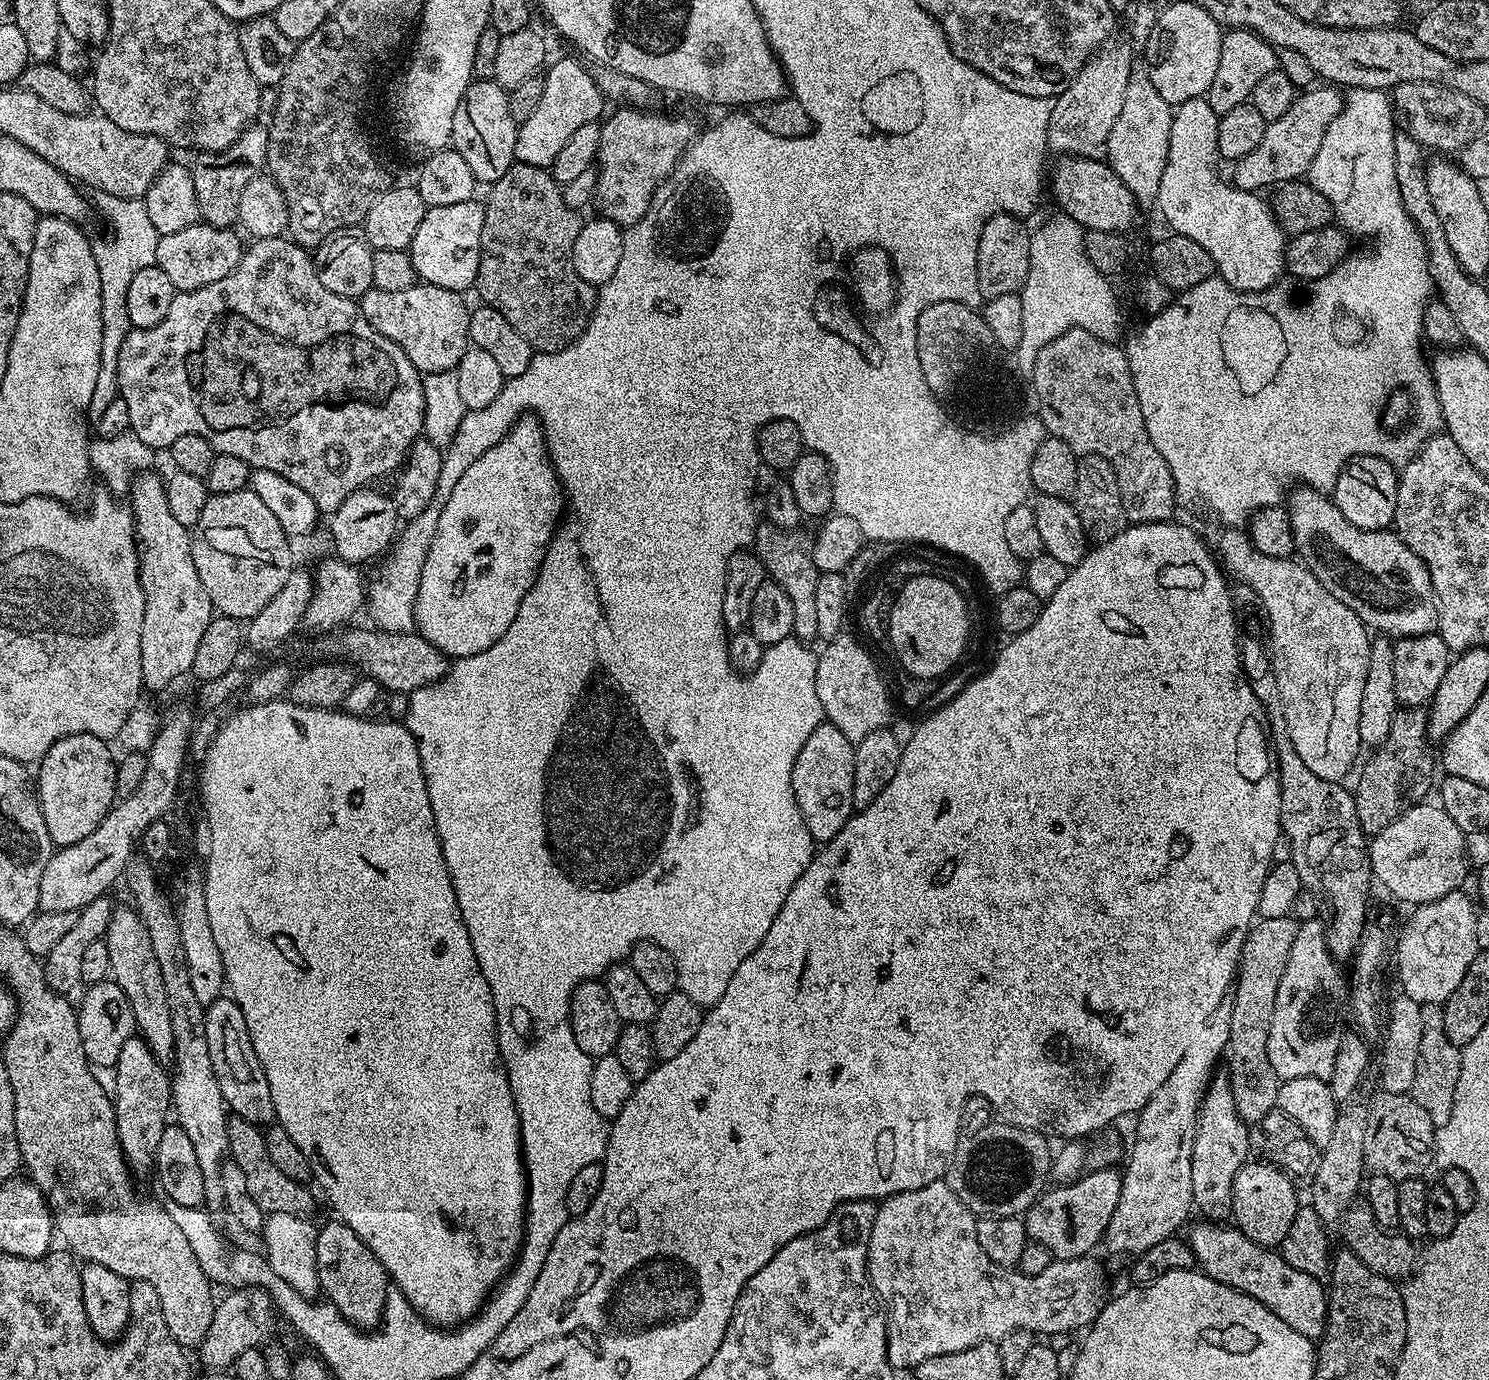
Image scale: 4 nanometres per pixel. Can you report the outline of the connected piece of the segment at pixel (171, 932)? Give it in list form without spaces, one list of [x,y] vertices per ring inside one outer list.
[[[136,858],[125,870],[122,880],[123,883],[128,883],[128,892],[132,895],[131,907],[135,908],[140,915],[140,921],[144,924],[146,934],[150,934],[150,943],[154,954],[158,958],[158,967],[162,969],[162,979],[164,985],[166,985],[166,995],[168,995],[170,1005],[170,1023],[174,1026],[174,1058],[172,1059],[174,1071],[171,1073],[174,1120],[182,1130],[186,1130],[186,1134],[190,1137],[190,1143],[194,1146],[194,1154],[198,1158],[198,1166],[202,1166],[204,1199],[209,1209],[216,1210],[224,1203],[220,1171],[223,1170],[228,1156],[228,1121],[230,1113],[227,1104],[224,1103],[222,1098],[218,1078],[214,1078],[214,1062],[210,1062],[210,1046],[206,1046],[206,1022],[204,1021],[206,1005],[198,1002],[198,997],[194,995],[190,983],[190,970],[186,967],[186,954],[182,951],[182,934],[178,926],[174,900],[173,897],[171,900],[164,893],[163,886],[156,881],[155,871],[157,872],[157,869],[149,861]]]

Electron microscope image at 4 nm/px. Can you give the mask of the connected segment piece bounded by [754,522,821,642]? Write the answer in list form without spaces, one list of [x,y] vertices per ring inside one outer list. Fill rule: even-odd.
[[[767,522],[756,525],[754,551],[764,563],[764,571],[782,590],[786,590],[786,598],[790,598],[790,607],[794,609],[794,626],[792,636],[805,642],[815,641],[818,637],[818,621],[816,620],[815,597],[820,571],[814,566],[811,531],[804,532],[800,528],[779,528]]]

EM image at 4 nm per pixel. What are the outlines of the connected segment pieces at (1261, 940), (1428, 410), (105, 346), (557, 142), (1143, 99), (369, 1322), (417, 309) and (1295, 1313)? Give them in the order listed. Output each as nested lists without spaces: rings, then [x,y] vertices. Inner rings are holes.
[[[1291,915],[1257,919],[1248,929],[1240,951],[1240,966],[1230,996],[1232,1013],[1226,1075],[1234,1094],[1234,1106],[1238,1106],[1238,1114],[1249,1126],[1257,1124],[1276,1108],[1281,1079],[1274,1066],[1270,1066],[1270,1022],[1274,1018],[1274,1002],[1278,1002],[1278,986],[1282,982],[1282,974],[1286,974],[1286,962],[1290,962],[1290,946],[1294,946],[1294,934],[1298,934],[1299,929],[1300,924]]]
[[[1379,88],[1351,89],[1344,96],[1344,109],[1334,118],[1334,122],[1330,122],[1326,130],[1326,138],[1322,138],[1322,146],[1318,146],[1318,154],[1314,154],[1314,162],[1306,177],[1307,183],[1328,199],[1332,207],[1332,215],[1339,221],[1342,228],[1354,236],[1356,234],[1374,238],[1371,252],[1351,253],[1330,275],[1324,278],[1307,282],[1293,282],[1291,279],[1284,278],[1273,284],[1271,288],[1260,292],[1239,292],[1221,278],[1198,282],[1198,286],[1187,288],[1185,292],[1179,293],[1172,304],[1166,306],[1160,313],[1149,315],[1145,319],[1145,324],[1129,338],[1128,344],[1126,343],[1130,374],[1134,382],[1134,390],[1138,394],[1138,406],[1142,406],[1146,434],[1150,434],[1150,442],[1158,446],[1158,454],[1166,458],[1166,466],[1170,466],[1177,501],[1183,505],[1196,504],[1201,500],[1221,520],[1221,525],[1239,528],[1251,521],[1258,508],[1277,507],[1289,491],[1288,484],[1295,485],[1299,482],[1301,485],[1316,489],[1321,494],[1331,493],[1333,486],[1338,482],[1338,474],[1354,456],[1377,456],[1393,466],[1408,464],[1416,457],[1424,441],[1441,431],[1440,403],[1436,397],[1436,387],[1432,381],[1429,361],[1426,356],[1424,358],[1422,350],[1425,306],[1432,298],[1434,287],[1427,270],[1427,251],[1422,235],[1403,208],[1398,178],[1395,177],[1395,136],[1398,125],[1392,121],[1392,116],[1394,117],[1394,104],[1387,91]],[[1336,325],[1343,328],[1351,325],[1348,335],[1351,338],[1343,336],[1336,340]],[[1399,388],[1406,391],[1411,399],[1414,419],[1403,430],[1393,434],[1386,430],[1382,423],[1382,413],[1390,395]]]
[[[96,192],[94,198],[96,208],[108,227],[108,236],[92,240],[94,262],[98,262],[98,278],[102,282],[102,354],[98,366],[98,382],[94,385],[94,395],[90,398],[87,415],[92,422],[102,418],[106,406],[110,406],[110,402],[114,402],[119,393],[118,350],[122,350],[126,334],[133,330],[126,307],[126,293],[130,291],[130,281],[138,275],[138,270],[146,270],[155,265],[161,238],[154,230],[154,222],[150,222],[150,214],[146,214],[143,199],[123,200],[105,192]]]
[[[560,60],[550,68],[543,73],[542,99],[538,106],[534,106],[534,114],[516,129],[516,160],[547,169],[551,169],[554,158],[558,158],[562,146],[566,146],[566,141],[577,132],[578,126],[597,123],[605,115],[606,105],[606,97],[596,85],[595,75],[591,71],[588,73],[578,61]]]
[[[1133,57],[1125,101],[1122,102],[1121,113],[1110,130],[1105,155],[1106,162],[1122,182],[1126,183],[1126,188],[1134,194],[1139,205],[1153,205],[1156,201],[1167,164],[1172,115],[1172,106],[1160,96],[1150,80],[1145,57]]]
[[[338,1218],[329,1224],[320,1224],[316,1233],[316,1265],[318,1282],[323,1299],[333,1304],[355,1328],[372,1330],[380,1323],[386,1306],[386,1294],[390,1290],[388,1272],[374,1258],[370,1246],[350,1230]]]
[[[418,282],[406,290],[378,290],[370,289],[366,295],[359,297],[360,313],[368,319],[370,326],[378,330],[390,342],[394,342],[414,362],[414,366],[422,374],[455,369],[456,363],[462,354],[470,347],[468,338],[468,313],[470,304],[464,301],[465,297],[454,290],[446,290],[442,286]]]
[[[1220,1222],[1199,1223],[1194,1225],[1192,1233],[1187,1233],[1186,1236],[1199,1271],[1203,1272],[1205,1276],[1214,1278],[1214,1282],[1230,1286],[1234,1290],[1262,1302],[1262,1306],[1266,1306],[1266,1310],[1270,1310],[1270,1314],[1278,1314],[1278,1318],[1282,1318],[1282,1322],[1286,1322],[1286,1326],[1298,1330],[1298,1334],[1302,1334],[1310,1341],[1319,1341],[1320,1337],[1324,1335],[1324,1327],[1328,1321],[1328,1293],[1325,1285],[1317,1277],[1290,1266],[1290,1262],[1286,1262],[1286,1258],[1280,1255],[1279,1251],[1250,1242],[1250,1238],[1246,1238],[1246,1234],[1242,1234],[1235,1226],[1224,1228],[1228,1226]]]

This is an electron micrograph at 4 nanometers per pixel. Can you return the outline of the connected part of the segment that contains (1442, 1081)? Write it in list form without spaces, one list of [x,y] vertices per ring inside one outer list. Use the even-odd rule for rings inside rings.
[[[1422,1004],[1422,1043],[1418,1046],[1418,1070],[1414,1070],[1414,1086],[1410,1093],[1413,1100],[1430,1114],[1435,1128],[1450,1122],[1450,1110],[1454,1110],[1454,1090],[1458,1090],[1458,1074],[1462,1070],[1461,1049],[1446,1038],[1444,1009],[1438,1004]]]

